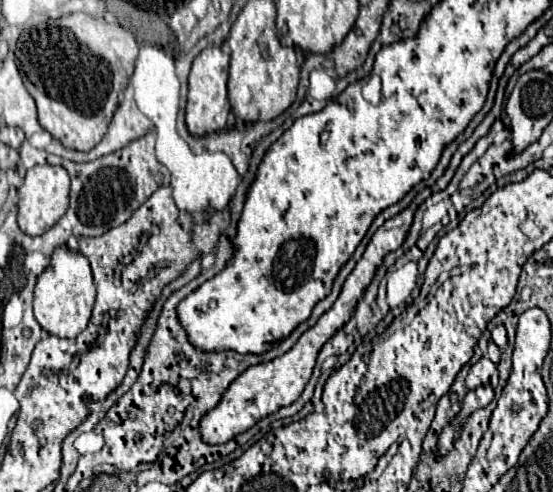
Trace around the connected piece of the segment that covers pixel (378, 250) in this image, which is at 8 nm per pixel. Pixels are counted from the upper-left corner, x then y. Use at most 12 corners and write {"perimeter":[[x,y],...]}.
{"perimeter":[[411,204],[371,238],[335,306],[273,362],[249,366],[199,432],[225,444],[307,386],[321,346],[351,318],[383,256],[397,250]]}

